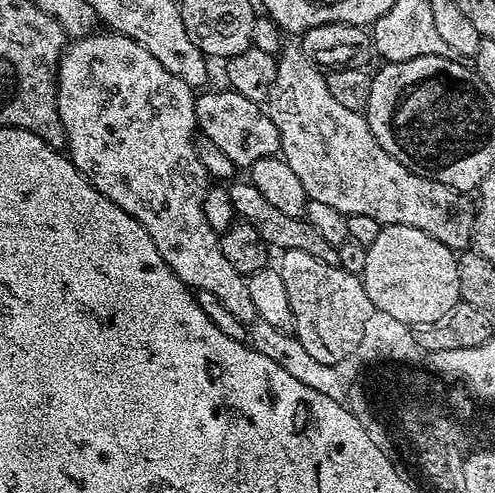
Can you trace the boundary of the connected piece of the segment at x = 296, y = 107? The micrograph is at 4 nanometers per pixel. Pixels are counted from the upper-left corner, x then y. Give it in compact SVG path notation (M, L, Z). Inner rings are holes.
M286 48L281 51L276 84L268 99L268 113L272 124L276 124L281 157L285 158L288 168L296 172L300 184L304 184L307 199L320 200L320 204L329 204L347 216L372 216L372 220L381 222L383 226L420 228L420 232L428 232L432 240L440 240L440 244L455 252L465 251L471 245L476 213L471 195L420 176L404 168L400 160L388 156L388 152L380 148L376 136L372 136L365 113L344 108L344 104L333 98L332 92L328 92L326 74L312 60L308 60L308 56L304 56L302 49Z

